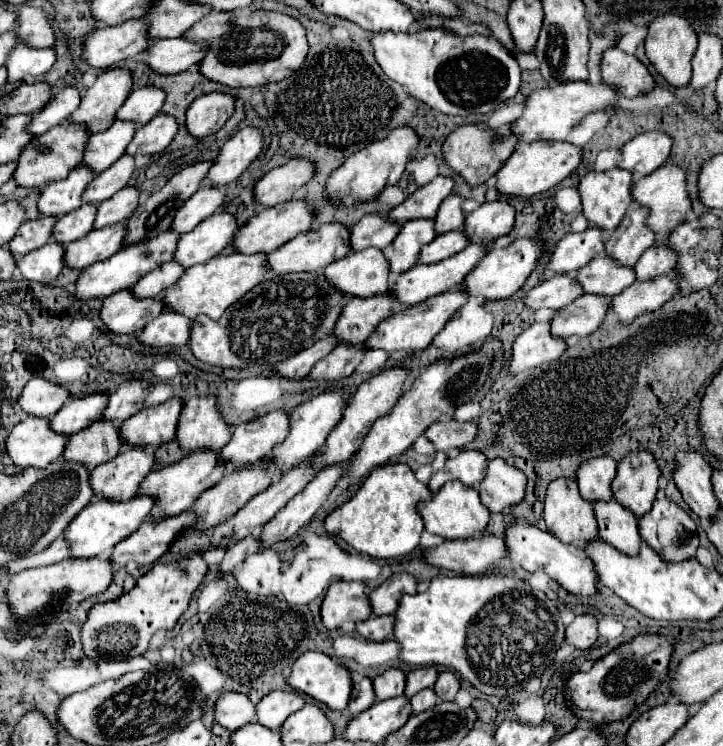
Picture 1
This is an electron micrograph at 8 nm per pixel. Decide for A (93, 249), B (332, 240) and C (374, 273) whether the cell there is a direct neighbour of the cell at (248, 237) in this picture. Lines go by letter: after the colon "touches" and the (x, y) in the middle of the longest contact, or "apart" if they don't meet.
A: apart
B: touches (288, 240)
C: apart

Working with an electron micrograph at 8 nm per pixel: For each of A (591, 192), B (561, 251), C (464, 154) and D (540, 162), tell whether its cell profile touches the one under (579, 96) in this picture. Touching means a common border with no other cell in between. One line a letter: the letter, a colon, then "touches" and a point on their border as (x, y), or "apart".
A: apart
B: apart
C: touches (512, 134)
D: touches (540, 140)

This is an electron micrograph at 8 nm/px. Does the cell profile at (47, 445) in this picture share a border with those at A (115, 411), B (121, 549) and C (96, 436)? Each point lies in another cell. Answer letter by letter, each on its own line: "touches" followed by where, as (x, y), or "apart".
A: apart
B: apart
C: touches (64, 446)

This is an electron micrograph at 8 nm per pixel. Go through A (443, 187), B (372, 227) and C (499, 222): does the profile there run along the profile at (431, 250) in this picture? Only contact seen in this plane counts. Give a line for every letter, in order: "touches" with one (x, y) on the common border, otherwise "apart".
A: apart
B: apart
C: touches (465, 236)

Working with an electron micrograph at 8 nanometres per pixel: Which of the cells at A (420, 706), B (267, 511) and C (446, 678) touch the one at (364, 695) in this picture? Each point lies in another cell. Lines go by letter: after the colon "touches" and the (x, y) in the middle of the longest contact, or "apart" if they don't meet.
A: apart
B: apart
C: apart

